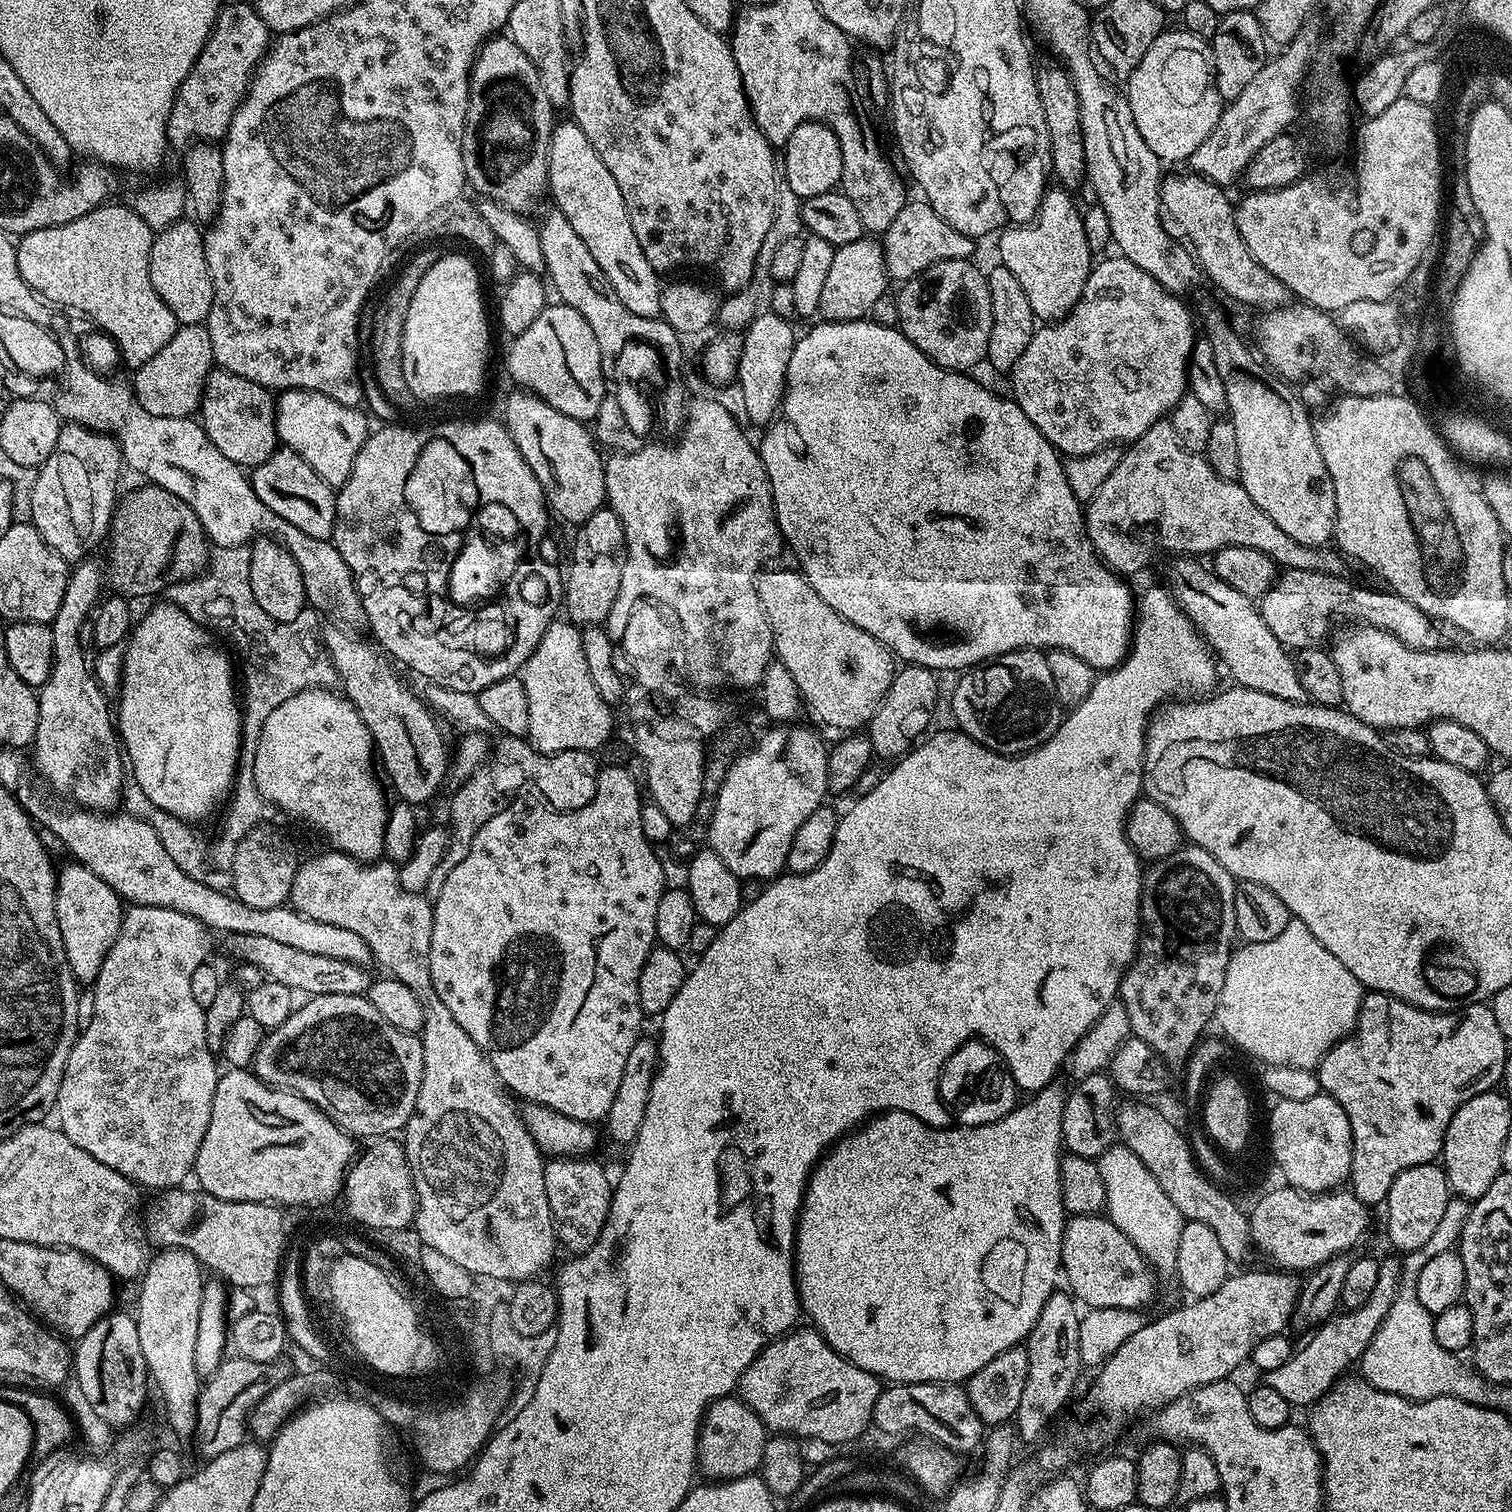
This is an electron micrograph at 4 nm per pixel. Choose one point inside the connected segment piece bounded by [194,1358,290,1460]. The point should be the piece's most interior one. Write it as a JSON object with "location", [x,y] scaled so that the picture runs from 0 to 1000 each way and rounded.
{"location":[149,925]}

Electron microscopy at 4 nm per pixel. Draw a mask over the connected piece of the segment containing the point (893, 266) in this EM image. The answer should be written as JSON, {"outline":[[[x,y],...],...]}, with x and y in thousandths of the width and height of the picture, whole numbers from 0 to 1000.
{"outline":[[[610,131],[599,134],[597,139],[594,139],[594,144],[591,144],[591,147],[589,147],[587,151],[583,155],[586,179],[588,183],[593,187],[604,184],[610,179],[624,172],[641,171],[646,161],[644,157],[631,152],[631,149],[624,146]]]}

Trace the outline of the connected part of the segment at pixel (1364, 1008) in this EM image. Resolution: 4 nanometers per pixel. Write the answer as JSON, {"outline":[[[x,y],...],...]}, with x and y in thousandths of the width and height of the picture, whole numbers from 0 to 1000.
{"outline":[[[903,655],[902,662],[899,664],[899,670],[897,674],[897,681],[890,688],[886,688],[882,692],[874,700],[872,704],[873,709],[873,717],[876,723],[882,725],[890,734],[890,739],[893,742],[893,750],[894,751],[894,768],[893,769],[894,788],[901,794],[903,798],[915,797],[919,790],[919,784],[922,784],[922,779],[927,776],[927,774],[933,774],[933,771],[948,769],[955,761],[955,753],[956,747],[959,745],[959,739],[972,726],[975,726],[981,722],[987,722],[994,715],[996,700],[999,697],[998,688],[995,688],[993,681],[991,681],[991,675],[988,673],[986,666],[983,663],[971,664],[969,667],[964,667],[962,669],[944,669],[942,667],[937,667],[934,664],[927,663],[925,660],[917,658],[916,656]]]}

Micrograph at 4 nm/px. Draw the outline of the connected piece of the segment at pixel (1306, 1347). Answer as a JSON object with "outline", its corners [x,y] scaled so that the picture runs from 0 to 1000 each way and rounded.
{"outline":[[[913,833],[911,837],[911,848],[909,849],[906,858],[903,858],[903,861],[901,861],[901,864],[887,867],[886,869],[882,870],[878,874],[872,876],[866,883],[868,884],[860,892],[859,890],[855,894],[853,899],[848,901],[848,903],[835,908],[835,915],[845,919],[845,922],[848,922],[848,925],[851,925],[851,927],[853,927],[856,930],[870,929],[876,921],[884,917],[887,911],[890,909],[888,907],[897,899],[899,899],[901,897],[903,890],[906,890],[906,885],[909,885],[909,882],[911,881],[911,877],[914,877],[917,869],[919,869],[919,864],[922,864],[927,851],[927,834],[925,833]]]}

